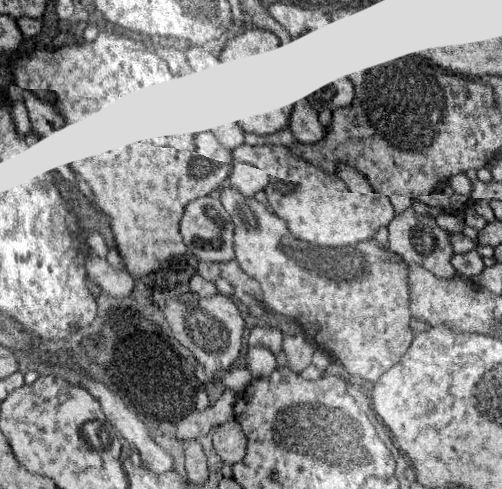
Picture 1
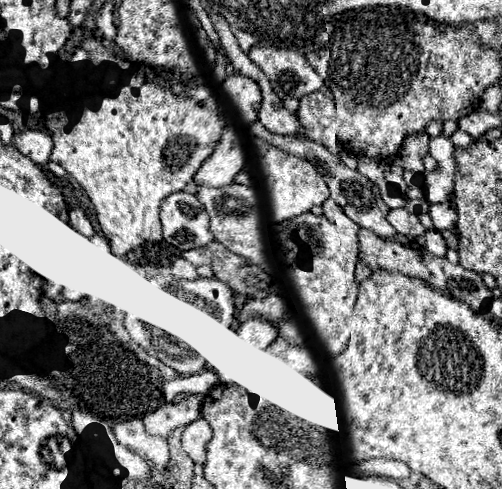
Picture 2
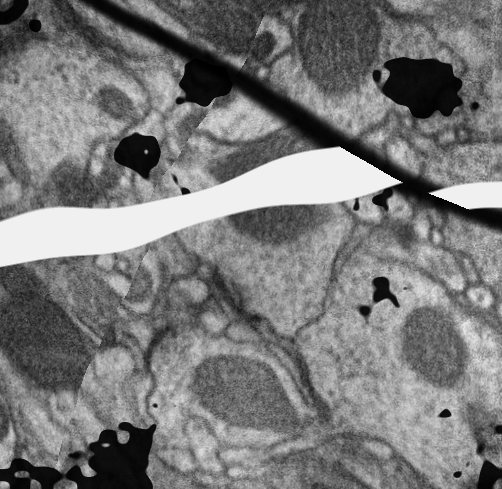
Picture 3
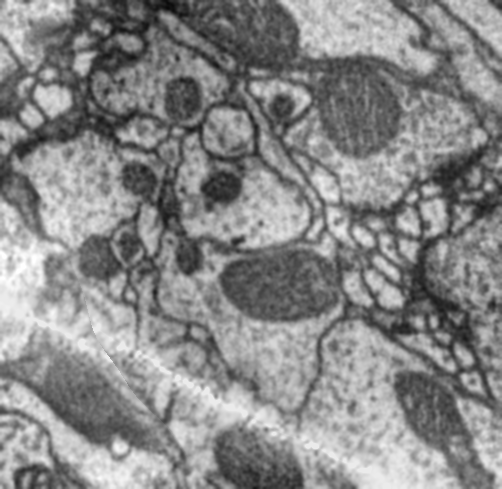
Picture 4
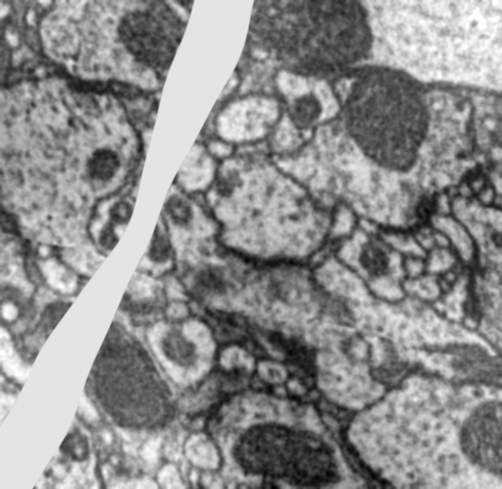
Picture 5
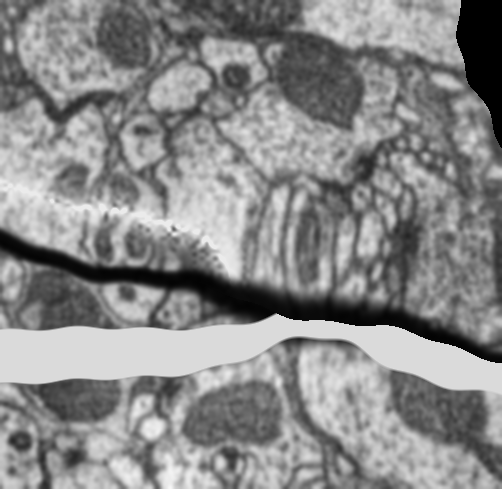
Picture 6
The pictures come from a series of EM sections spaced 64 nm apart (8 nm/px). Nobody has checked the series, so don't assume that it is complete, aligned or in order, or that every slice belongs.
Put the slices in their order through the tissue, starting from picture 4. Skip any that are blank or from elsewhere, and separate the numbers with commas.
4, 3, 2, 1, 5, 6

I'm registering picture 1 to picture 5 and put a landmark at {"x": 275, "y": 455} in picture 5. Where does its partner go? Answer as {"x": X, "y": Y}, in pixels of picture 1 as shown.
{"x": 304, "y": 432}

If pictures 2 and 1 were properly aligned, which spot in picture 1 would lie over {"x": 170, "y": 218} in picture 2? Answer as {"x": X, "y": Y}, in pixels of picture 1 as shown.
{"x": 196, "y": 223}

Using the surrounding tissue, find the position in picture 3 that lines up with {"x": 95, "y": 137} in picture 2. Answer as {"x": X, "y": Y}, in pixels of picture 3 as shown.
{"x": 22, "y": 74}

